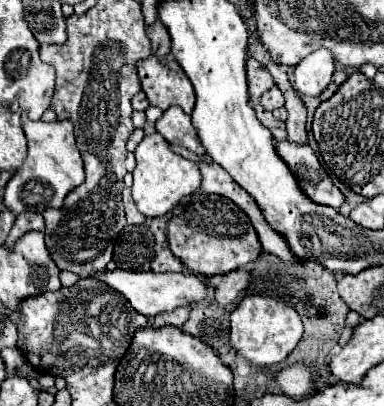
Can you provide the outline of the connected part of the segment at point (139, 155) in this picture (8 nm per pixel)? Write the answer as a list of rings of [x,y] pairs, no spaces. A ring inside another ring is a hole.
[[[154,132],[146,136],[138,148],[134,150],[136,156],[136,168],[134,168],[134,184],[132,184],[132,198],[138,206],[138,210],[146,218],[164,216],[170,212],[178,202],[182,202],[186,196],[196,192],[202,182],[202,174],[198,172],[198,164],[192,160],[182,158],[180,154],[172,152],[170,144],[164,140],[162,134]]]

